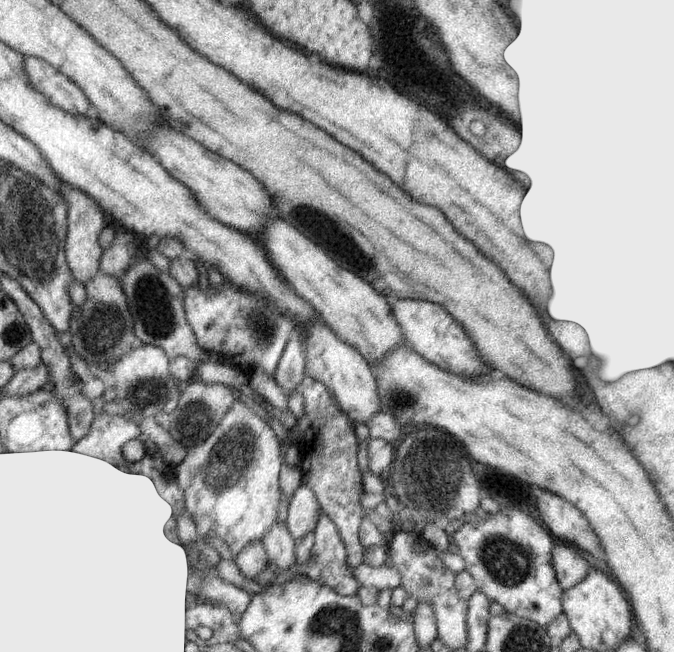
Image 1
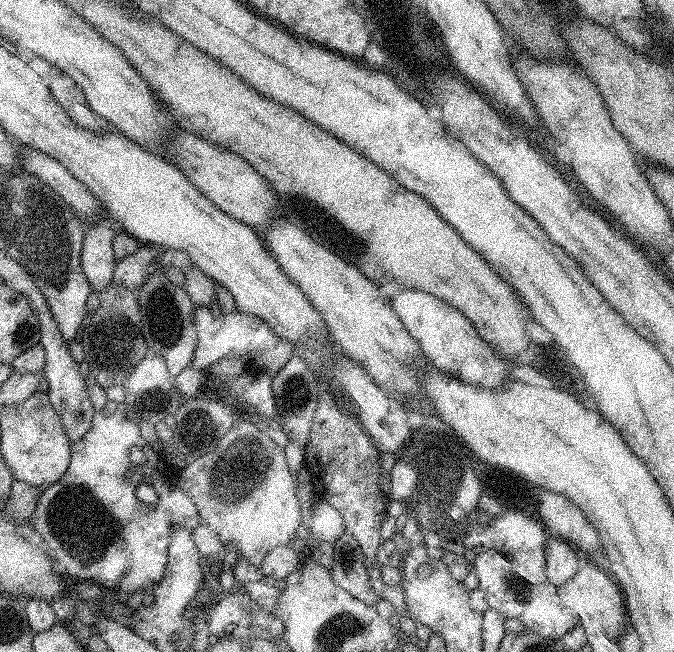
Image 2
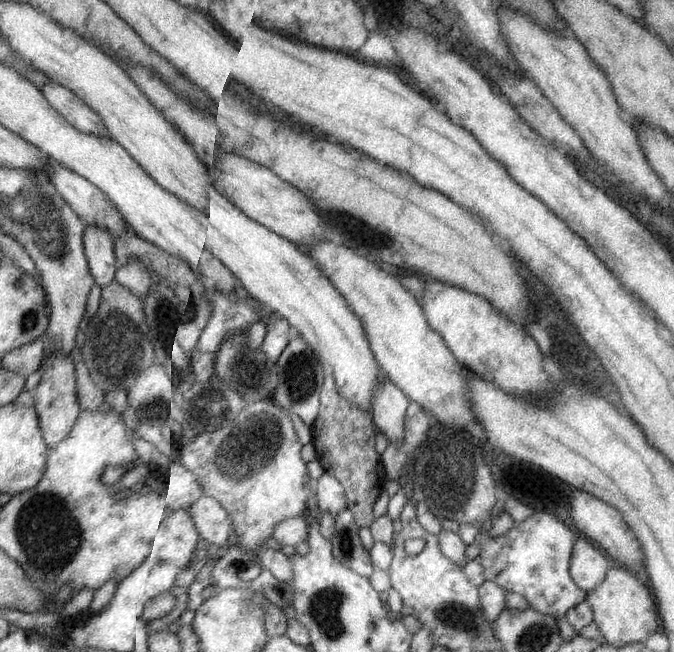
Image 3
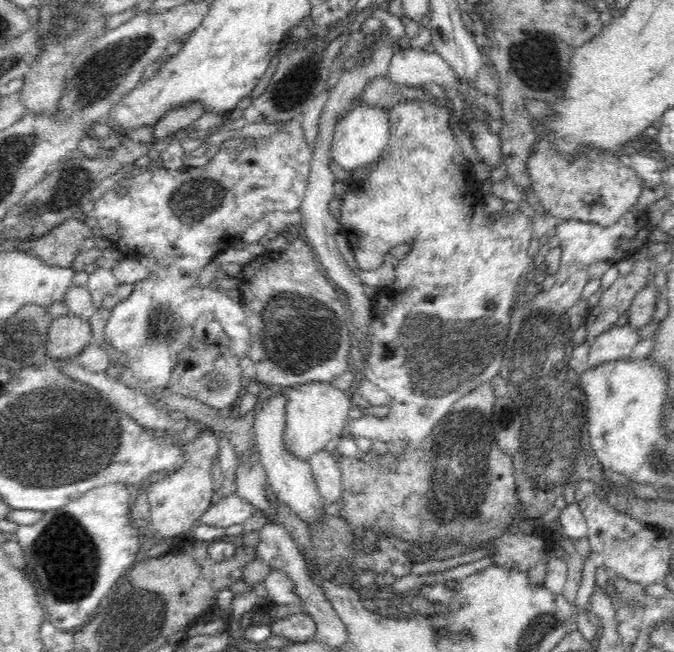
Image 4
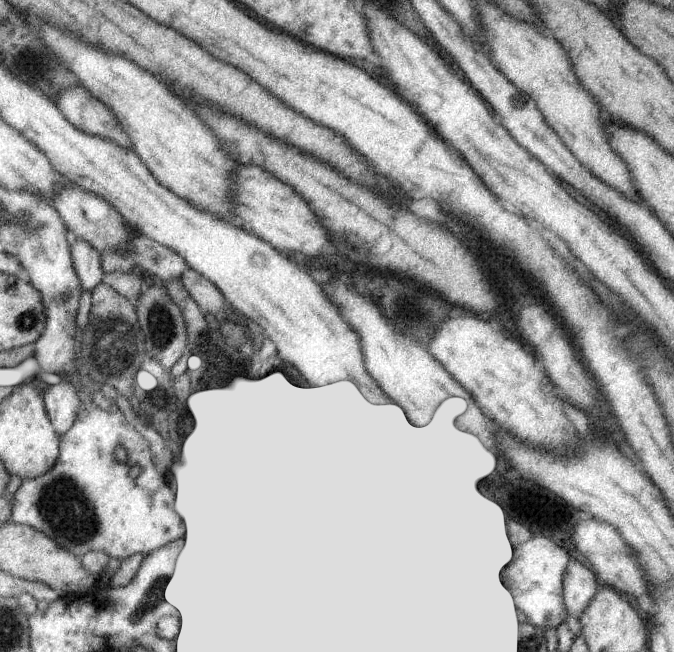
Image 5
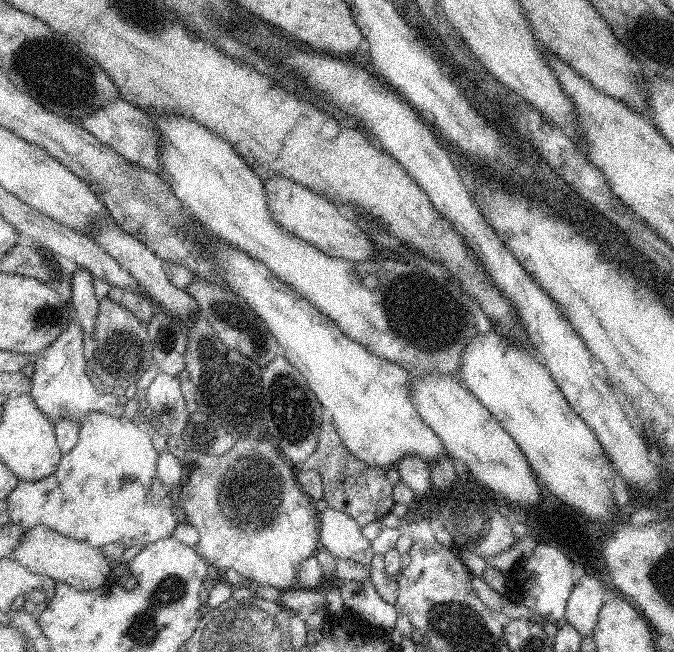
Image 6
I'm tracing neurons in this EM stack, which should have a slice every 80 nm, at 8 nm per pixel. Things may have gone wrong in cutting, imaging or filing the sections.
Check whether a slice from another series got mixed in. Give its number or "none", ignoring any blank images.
4

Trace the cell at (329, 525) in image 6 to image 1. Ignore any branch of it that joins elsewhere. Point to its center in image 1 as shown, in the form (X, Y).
(302, 517)

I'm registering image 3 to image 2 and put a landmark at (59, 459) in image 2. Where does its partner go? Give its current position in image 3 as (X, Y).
(35, 465)

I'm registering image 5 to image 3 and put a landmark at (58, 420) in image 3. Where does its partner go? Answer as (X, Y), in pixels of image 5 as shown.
(63, 407)

